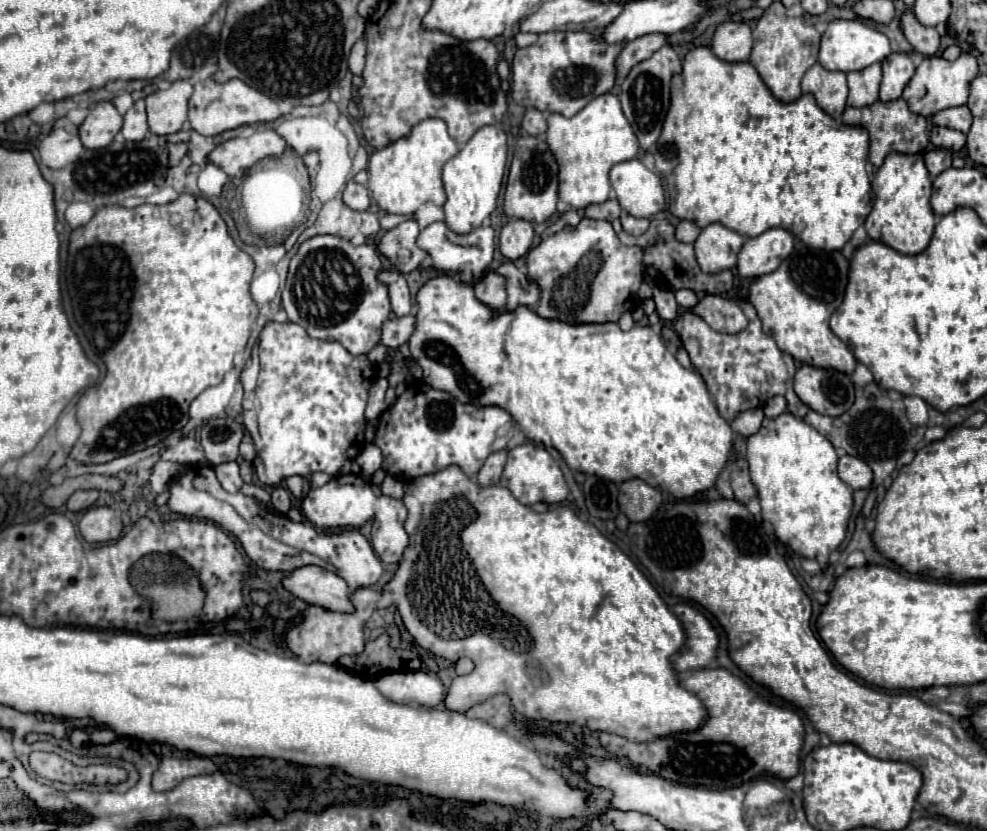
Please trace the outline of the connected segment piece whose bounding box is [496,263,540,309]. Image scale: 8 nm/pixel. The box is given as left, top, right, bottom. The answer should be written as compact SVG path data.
M502 263L496 273L502 273L506 277L510 277L510 285L508 289L508 301L506 301L506 309L516 309L518 305L530 305L534 307L534 303L540 301L540 287L536 283L532 283L524 271L520 271L514 263Z

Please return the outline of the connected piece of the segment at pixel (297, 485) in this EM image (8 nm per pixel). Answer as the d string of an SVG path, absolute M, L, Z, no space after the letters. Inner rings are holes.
M298 475L289 477L285 480L287 489L290 491L290 493L298 498L302 498L302 491L303 491L303 485L305 483L305 479L303 477L300 477Z

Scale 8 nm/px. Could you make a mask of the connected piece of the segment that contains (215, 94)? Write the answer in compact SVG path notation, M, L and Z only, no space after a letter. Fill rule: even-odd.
M204 79L194 85L194 93L190 97L188 121L190 121L192 129L198 131L200 135L218 135L228 129L236 129L236 127L250 125L250 123L268 123L268 121L278 119L280 115L282 115L282 111L278 107L278 103L274 103L264 93L248 87L246 83L242 83L238 79L222 83L222 85L218 85L212 79Z

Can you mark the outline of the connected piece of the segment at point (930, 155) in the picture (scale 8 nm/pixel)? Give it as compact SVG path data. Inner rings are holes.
M944 149L928 151L928 153L924 153L924 157L926 157L926 167L930 169L932 177L940 175L942 171L946 171L952 165L952 153L944 151Z

